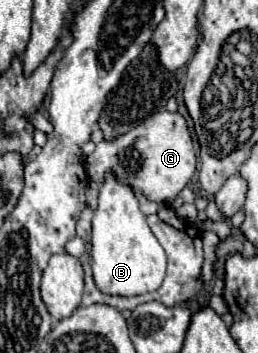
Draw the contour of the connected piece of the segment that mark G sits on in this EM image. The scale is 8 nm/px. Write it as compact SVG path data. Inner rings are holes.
M159 110L113 142L99 142L93 154L85 158L85 170L93 182L101 184L105 172L111 170L121 184L131 186L135 192L141 192L155 202L173 200L191 180L195 166L197 156L187 122L179 112L169 110Z

